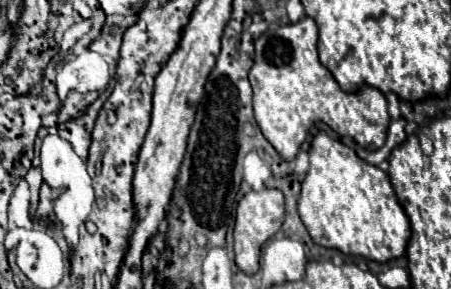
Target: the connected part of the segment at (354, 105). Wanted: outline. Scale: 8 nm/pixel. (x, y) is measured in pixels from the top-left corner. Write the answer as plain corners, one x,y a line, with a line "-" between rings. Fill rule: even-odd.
311,17
277,27
255,41
255,63
249,71
253,113
265,139
285,161
293,161
315,123
329,125
337,135
353,137
363,149
381,149
391,123
387,99
373,87
345,93
317,57
317,25

